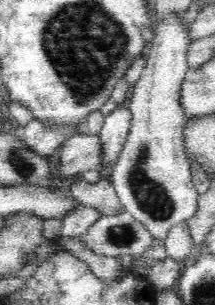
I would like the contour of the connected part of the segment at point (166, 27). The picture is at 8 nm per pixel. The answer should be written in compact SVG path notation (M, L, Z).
M172 16L162 22L156 37L148 45L146 66L127 99L132 114L130 132L116 164L106 175L123 208L142 222L159 242L152 250L134 259L130 270L140 277L148 276L150 264L167 257L163 245L168 230L174 224L188 221L196 212L199 193L192 183L191 158L184 147L188 118L181 96L182 82L189 69L186 60L189 44L183 16Z

